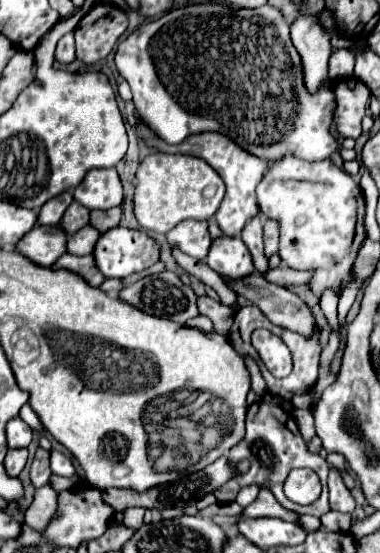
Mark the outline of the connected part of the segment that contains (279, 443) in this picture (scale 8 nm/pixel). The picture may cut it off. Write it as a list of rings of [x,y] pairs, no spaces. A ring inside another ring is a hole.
[[[255,402],[253,406],[249,406],[247,410],[247,418],[245,418],[245,436],[241,442],[237,442],[231,450],[229,450],[229,464],[231,466],[237,466],[241,460],[249,460],[249,470],[243,472],[243,474],[237,474],[237,470],[233,472],[231,480],[225,482],[219,490],[215,490],[215,498],[217,502],[233,502],[239,494],[241,488],[245,486],[251,486],[251,484],[257,484],[259,488],[267,488],[273,492],[273,496],[277,498],[277,502],[283,506],[283,508],[289,508],[289,510],[295,510],[297,514],[301,516],[323,516],[325,512],[329,512],[329,492],[327,492],[327,472],[329,472],[329,464],[327,460],[321,456],[321,454],[315,454],[315,452],[309,452],[307,450],[307,444],[303,442],[301,434],[299,434],[299,428],[297,428],[297,422],[295,418],[285,412],[283,408],[279,406],[271,406],[271,404],[265,404],[265,402]],[[293,468],[311,468],[319,474],[321,478],[321,484],[323,484],[323,492],[319,496],[317,502],[313,502],[311,506],[301,506],[301,504],[295,504],[291,502],[285,494],[283,494],[283,482],[287,478],[287,474],[293,470]]]

